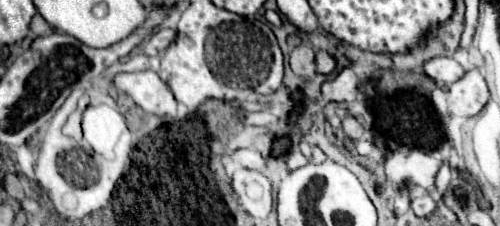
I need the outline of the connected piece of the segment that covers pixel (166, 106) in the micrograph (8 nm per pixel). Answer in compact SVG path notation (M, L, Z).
M152 70L118 74L114 78L118 90L126 92L144 112L156 116L176 116L178 102L170 88Z

